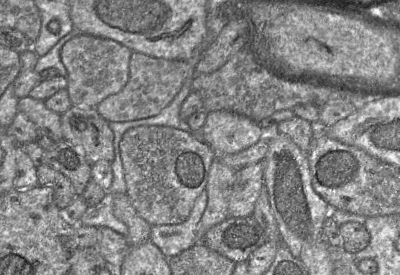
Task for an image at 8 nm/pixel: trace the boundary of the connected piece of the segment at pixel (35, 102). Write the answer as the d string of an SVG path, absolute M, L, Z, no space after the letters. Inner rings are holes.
M26 96L19 99L18 110L24 113L52 141L63 139L61 114L48 109L44 101Z

